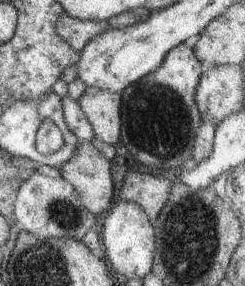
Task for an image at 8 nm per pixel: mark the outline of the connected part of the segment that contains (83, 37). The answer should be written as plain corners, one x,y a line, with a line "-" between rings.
62,16
56,22
56,32
60,34
60,38
64,38
64,42
68,42
70,46
81,52
81,50
94,38
94,36
102,34
108,30
109,22
106,20
80,20
80,18

